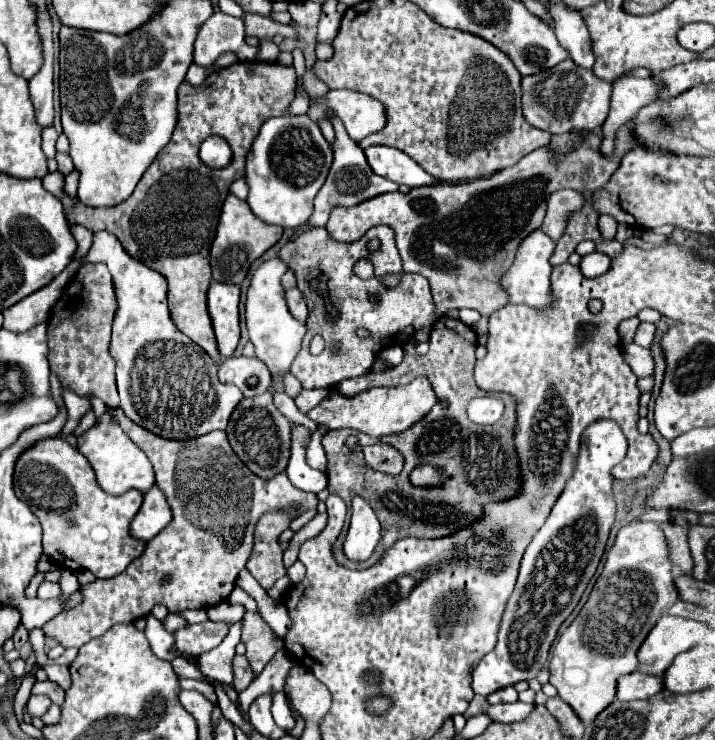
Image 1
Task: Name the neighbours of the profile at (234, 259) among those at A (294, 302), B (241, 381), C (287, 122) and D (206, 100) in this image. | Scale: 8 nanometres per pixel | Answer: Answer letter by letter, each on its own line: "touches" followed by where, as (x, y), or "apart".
A: apart
B: apart
C: touches (258, 216)
D: touches (214, 236)

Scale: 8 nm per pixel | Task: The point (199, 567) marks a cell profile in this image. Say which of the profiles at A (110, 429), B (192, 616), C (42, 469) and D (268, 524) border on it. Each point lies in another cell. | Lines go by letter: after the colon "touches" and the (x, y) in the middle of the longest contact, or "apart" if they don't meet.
A: touches (136, 445)
B: touches (192, 608)
C: touches (126, 566)
D: touches (254, 530)

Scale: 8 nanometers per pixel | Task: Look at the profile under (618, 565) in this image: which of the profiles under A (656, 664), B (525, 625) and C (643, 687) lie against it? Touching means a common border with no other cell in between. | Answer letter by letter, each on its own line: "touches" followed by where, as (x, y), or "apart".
A: touches (640, 646)
B: touches (549, 651)
C: touches (617, 681)

